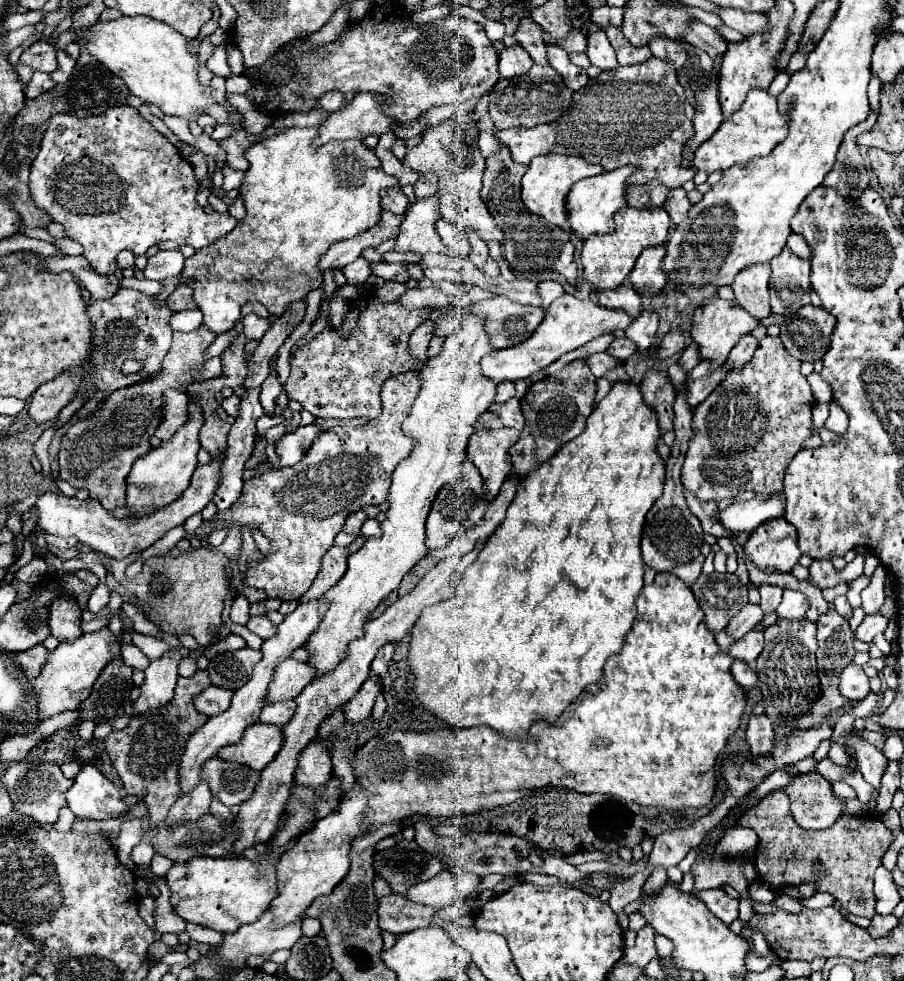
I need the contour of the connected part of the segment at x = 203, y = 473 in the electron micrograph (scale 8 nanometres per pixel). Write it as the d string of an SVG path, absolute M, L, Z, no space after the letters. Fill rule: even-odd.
M211 460L207 466L199 466L191 478L191 486L177 498L173 504L157 510L155 514L149 514L141 520L117 520L113 518L111 512L107 512L97 500L87 498L87 500L77 500L77 498L67 498L63 494L53 494L53 492L43 492L43 496L37 498L35 506L31 512L35 512L37 518L37 528L57 534L57 536L75 536L79 542L89 544L93 550L99 550L101 554L123 560L133 552L143 552L149 546L153 546L157 540L163 538L165 532L169 532L175 526L181 526L189 516L199 514L213 498L217 482L219 482L219 460Z

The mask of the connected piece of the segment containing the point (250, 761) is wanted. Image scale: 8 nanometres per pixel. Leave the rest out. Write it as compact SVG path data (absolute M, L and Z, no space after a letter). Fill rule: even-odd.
M251 724L237 744L221 748L217 752L223 760L233 760L261 772L283 748L283 728L267 724Z

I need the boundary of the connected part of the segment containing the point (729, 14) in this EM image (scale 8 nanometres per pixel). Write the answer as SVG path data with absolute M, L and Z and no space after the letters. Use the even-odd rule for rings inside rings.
M721 8L719 16L729 28L741 32L743 36L761 34L761 32L767 32L767 28L769 28L767 16L765 14L757 14L757 12L743 12L743 10L733 10L733 8Z

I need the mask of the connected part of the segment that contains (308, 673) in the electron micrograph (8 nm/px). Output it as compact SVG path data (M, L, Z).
M295 658L283 660L273 674L273 682L267 692L267 702L279 702L279 700L293 700L299 696L299 692L313 680L315 672L311 664L299 662Z

